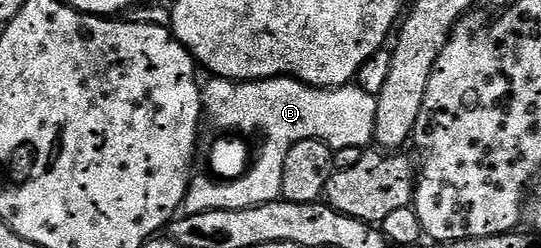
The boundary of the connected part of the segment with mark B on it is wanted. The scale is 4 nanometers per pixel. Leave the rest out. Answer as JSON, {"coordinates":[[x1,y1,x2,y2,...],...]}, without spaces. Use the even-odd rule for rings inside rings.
{"coordinates":[[286,77,281,79,262,79,252,83,234,83,231,79,208,78,208,83,202,84,203,110,209,123,223,123,223,130,228,127,243,127,244,131,259,130,263,135,263,155,259,155,259,167,253,163,246,174,239,179,214,183,205,176,196,174,192,178,187,196,183,199,181,208,183,215,196,215,217,210,237,210,246,207,259,207,262,203,274,203,282,196,281,173,285,165,285,157,289,149,297,141,317,139,327,144,334,152,347,148,368,148,375,138,377,97,365,93,358,85,348,85,336,88,311,87,307,83,298,82]]}

